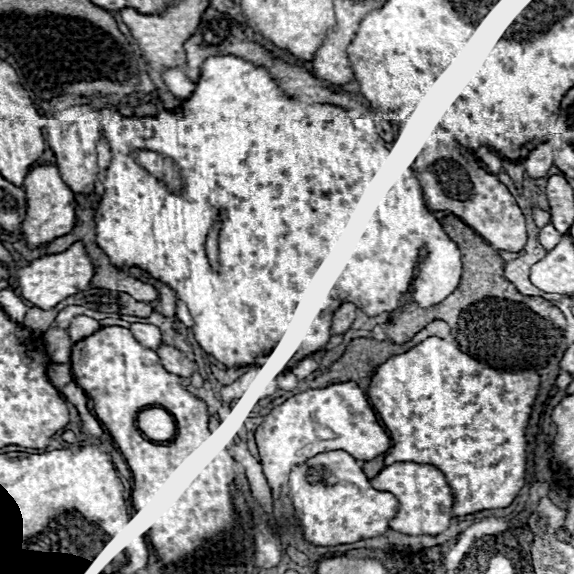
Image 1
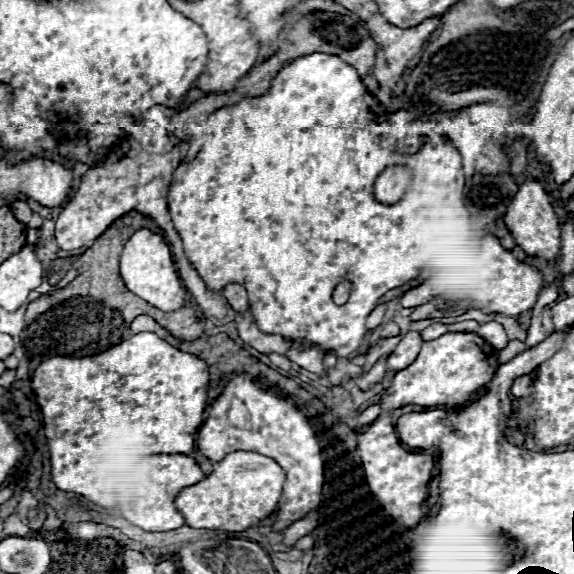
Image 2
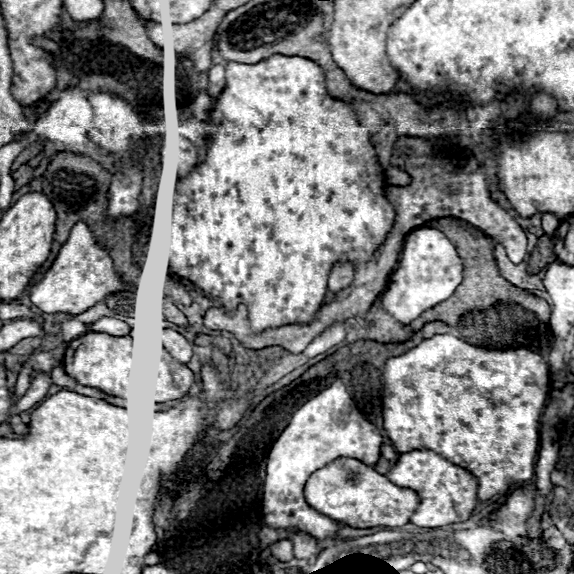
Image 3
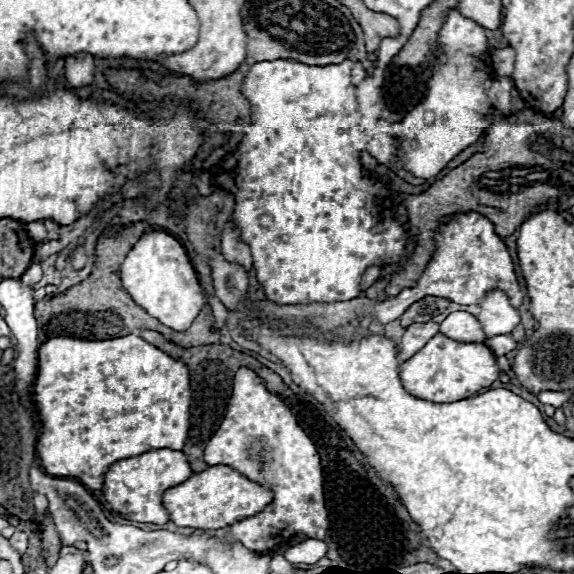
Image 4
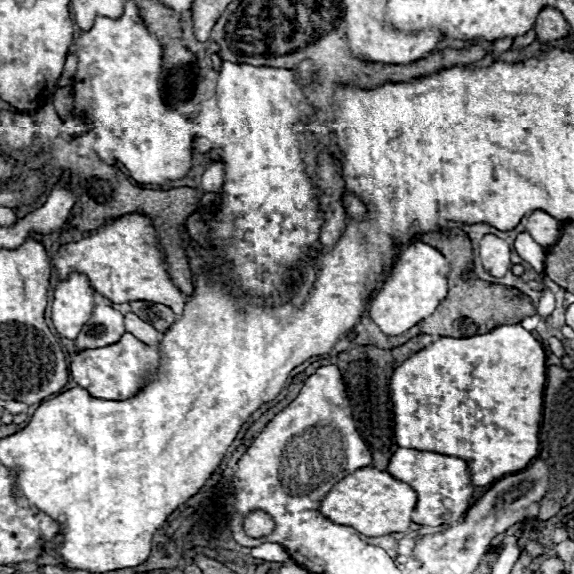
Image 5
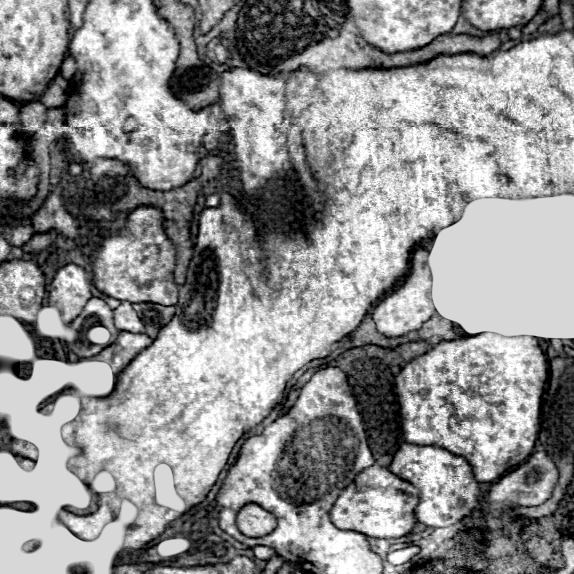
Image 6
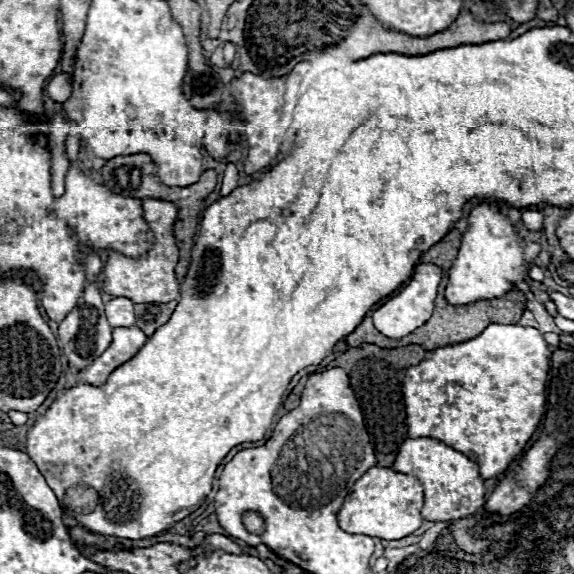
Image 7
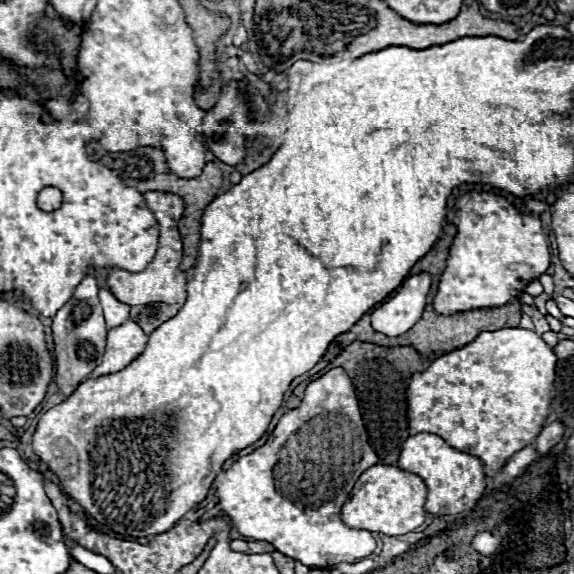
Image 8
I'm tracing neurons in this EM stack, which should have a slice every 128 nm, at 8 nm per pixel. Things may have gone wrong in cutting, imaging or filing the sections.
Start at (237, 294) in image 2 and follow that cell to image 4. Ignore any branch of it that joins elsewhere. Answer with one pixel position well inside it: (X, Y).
(234, 252)

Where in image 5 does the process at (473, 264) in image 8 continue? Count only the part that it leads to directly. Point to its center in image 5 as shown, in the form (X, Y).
(494, 253)

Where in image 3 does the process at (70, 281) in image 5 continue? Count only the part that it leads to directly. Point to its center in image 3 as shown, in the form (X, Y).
(70, 329)

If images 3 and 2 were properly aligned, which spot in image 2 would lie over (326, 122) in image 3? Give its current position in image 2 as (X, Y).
(256, 121)

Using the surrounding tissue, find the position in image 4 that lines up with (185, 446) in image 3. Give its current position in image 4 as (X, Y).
(399, 445)

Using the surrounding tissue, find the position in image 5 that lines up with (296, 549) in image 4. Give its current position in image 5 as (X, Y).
(277, 549)

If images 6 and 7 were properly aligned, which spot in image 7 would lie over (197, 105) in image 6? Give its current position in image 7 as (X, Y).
(197, 105)

